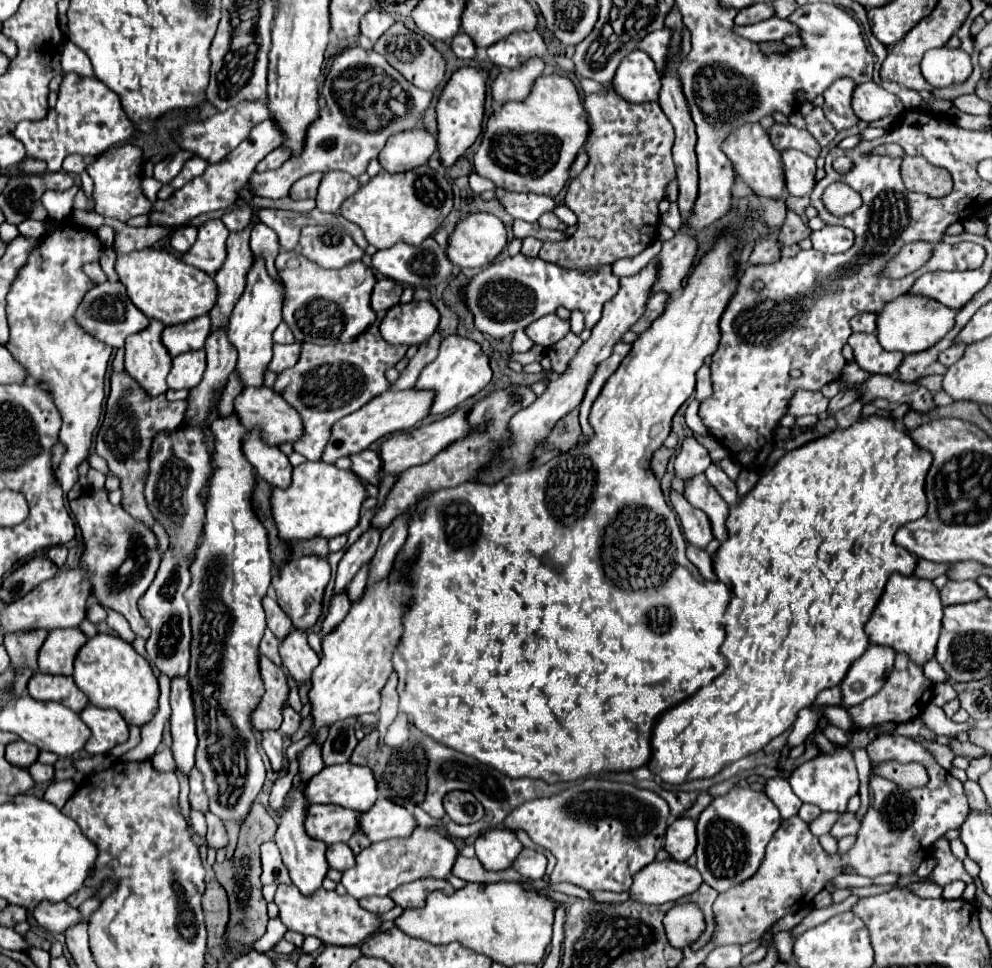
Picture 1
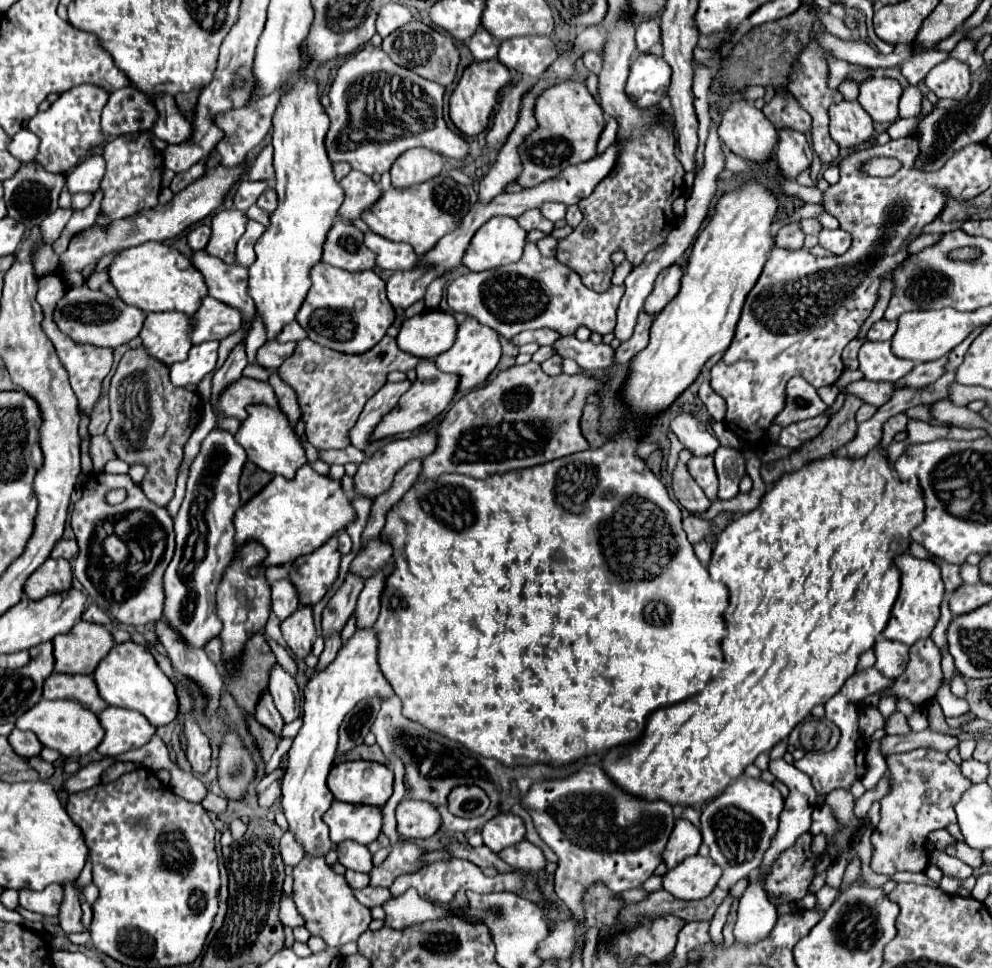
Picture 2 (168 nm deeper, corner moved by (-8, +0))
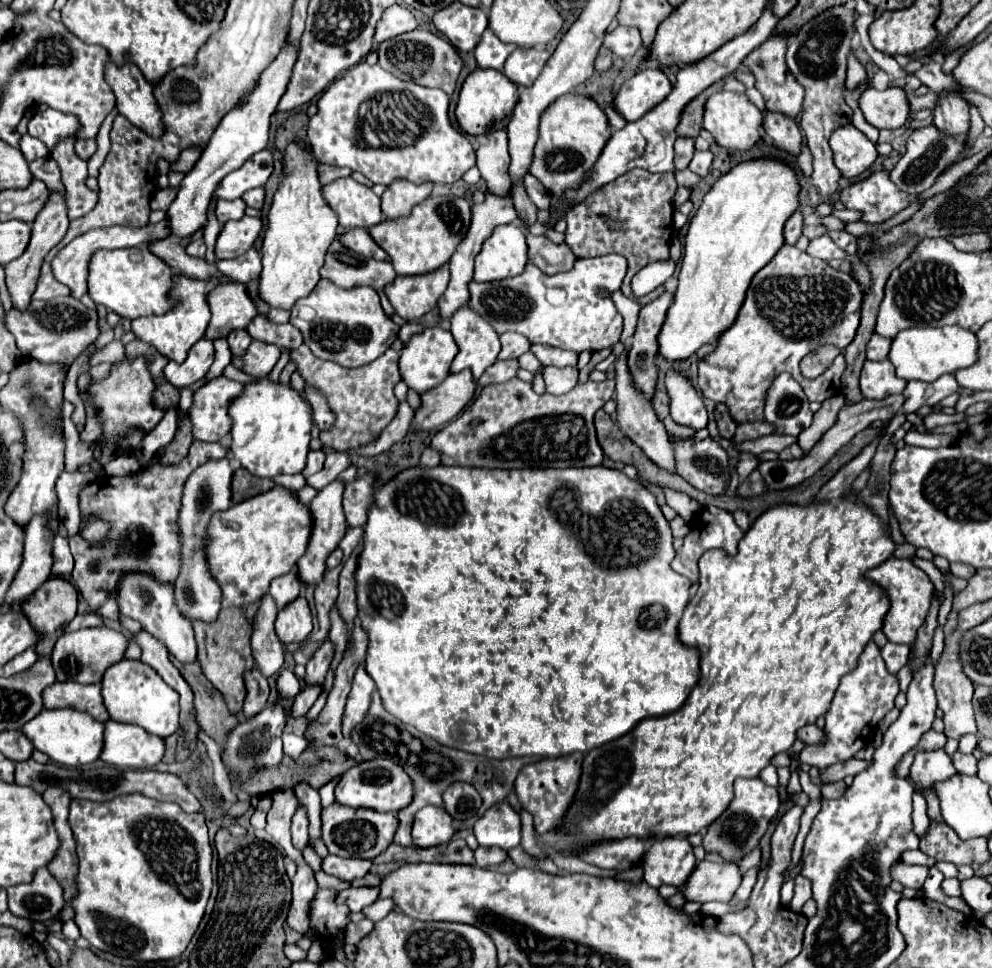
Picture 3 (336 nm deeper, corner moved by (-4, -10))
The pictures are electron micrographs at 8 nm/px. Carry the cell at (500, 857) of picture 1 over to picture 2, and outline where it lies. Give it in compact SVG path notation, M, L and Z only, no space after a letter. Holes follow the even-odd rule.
M504 812L498 814L496 818L488 820L484 824L484 844L492 850L492 852L500 852L502 848L514 846L518 842L524 840L526 828L520 816L514 816L512 812Z

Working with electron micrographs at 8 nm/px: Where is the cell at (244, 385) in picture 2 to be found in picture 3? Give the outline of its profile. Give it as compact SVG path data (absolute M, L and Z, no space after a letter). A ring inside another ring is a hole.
M224 376L210 380L194 394L194 402L188 410L188 416L192 420L192 432L196 440L204 442L216 442L230 434L230 422L228 406L244 392L244 384L228 380Z

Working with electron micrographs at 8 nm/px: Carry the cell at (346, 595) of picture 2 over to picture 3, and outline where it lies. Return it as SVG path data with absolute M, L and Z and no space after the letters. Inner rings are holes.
M326 638L322 642L322 646L316 650L316 654L310 658L310 662L306 664L304 684L322 684L330 664L332 664L334 654L336 654L336 646L334 646L334 642L330 638Z

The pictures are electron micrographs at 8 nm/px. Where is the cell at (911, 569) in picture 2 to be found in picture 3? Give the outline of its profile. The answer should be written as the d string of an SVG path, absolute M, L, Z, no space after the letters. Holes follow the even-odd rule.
M888 558L884 564L868 570L866 574L870 576L870 580L884 586L888 592L888 598L890 598L890 610L888 610L888 616L884 618L886 638L894 644L910 646L916 640L918 628L924 624L928 608L932 604L934 584L930 582L928 574L922 572L918 566L914 566L910 560L900 560L900 558Z

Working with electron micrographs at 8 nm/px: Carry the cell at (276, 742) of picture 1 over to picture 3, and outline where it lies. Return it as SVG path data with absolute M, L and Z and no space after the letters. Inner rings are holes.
M256 668L246 672L244 678L246 678L246 690L248 690L244 700L244 718L250 720L264 710L264 704L268 702L268 696L270 696L270 684L268 680L264 680L264 676L260 676Z

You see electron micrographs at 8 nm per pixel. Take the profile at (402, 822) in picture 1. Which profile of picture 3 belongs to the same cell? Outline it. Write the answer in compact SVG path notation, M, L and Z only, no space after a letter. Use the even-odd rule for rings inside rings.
M426 806L414 814L412 822L412 840L418 848L438 846L450 842L456 832L454 820L438 806Z

